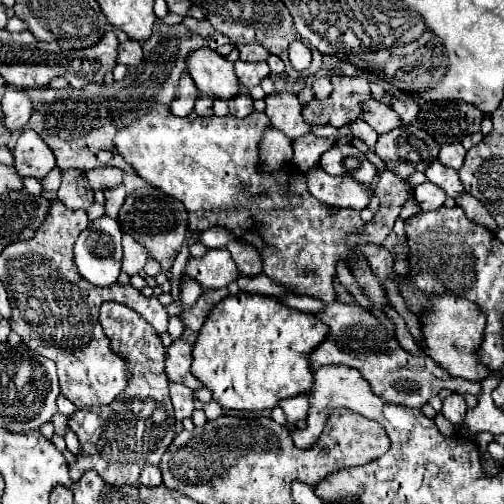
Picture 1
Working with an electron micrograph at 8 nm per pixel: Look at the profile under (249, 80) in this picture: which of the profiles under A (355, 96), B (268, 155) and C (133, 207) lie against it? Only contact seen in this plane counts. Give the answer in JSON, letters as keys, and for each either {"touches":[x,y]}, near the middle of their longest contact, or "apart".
{"A":"apart","B":"apart","C":"apart"}

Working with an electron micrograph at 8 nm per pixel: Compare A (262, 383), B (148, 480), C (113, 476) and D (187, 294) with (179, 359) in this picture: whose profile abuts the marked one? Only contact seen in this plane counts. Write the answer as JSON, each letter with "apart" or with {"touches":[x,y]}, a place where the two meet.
{"A":{"touches":[190,366]},"B":"apart","C":{"touches":[164,366]},"D":"apart"}

